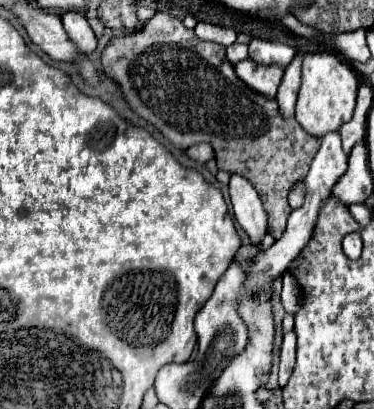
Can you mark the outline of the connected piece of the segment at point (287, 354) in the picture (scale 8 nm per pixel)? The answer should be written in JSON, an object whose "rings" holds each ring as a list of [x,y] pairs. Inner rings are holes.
{"rings":[[[290,331],[284,335],[282,347],[280,347],[280,383],[282,387],[288,383],[294,363],[296,363],[296,333]]]}

